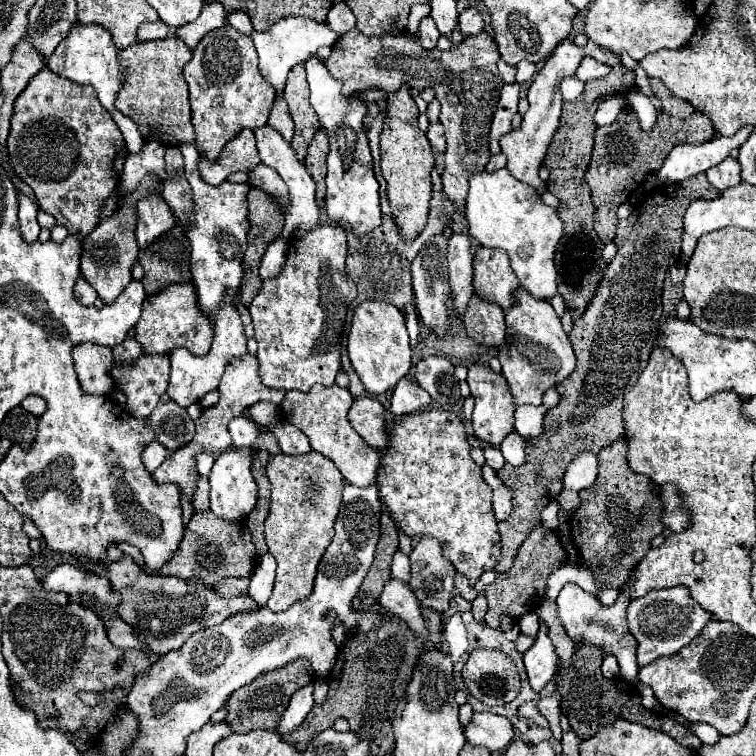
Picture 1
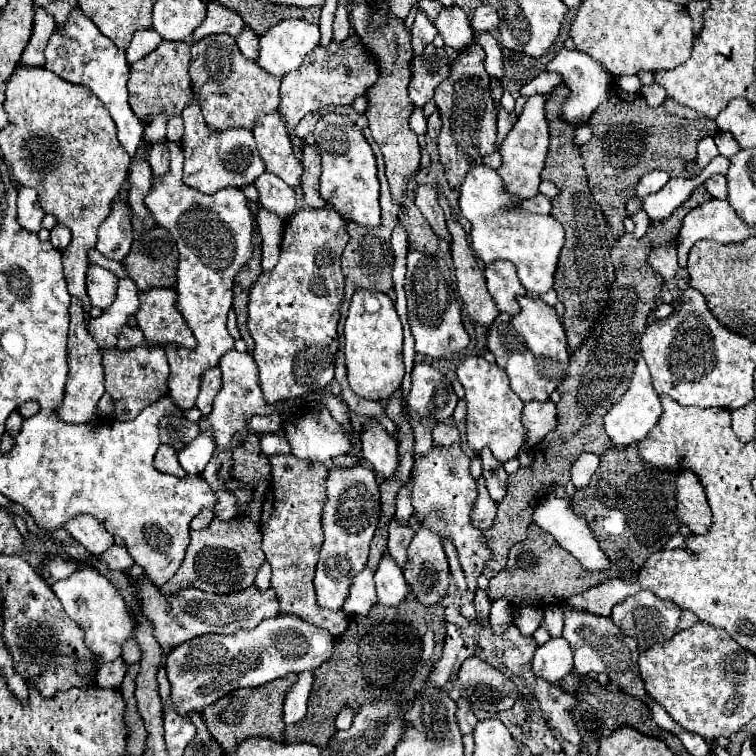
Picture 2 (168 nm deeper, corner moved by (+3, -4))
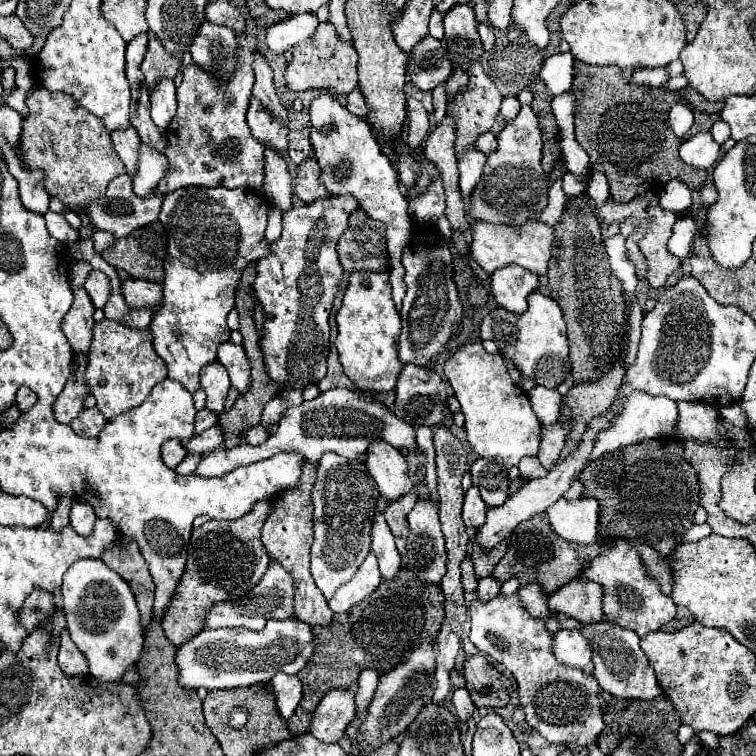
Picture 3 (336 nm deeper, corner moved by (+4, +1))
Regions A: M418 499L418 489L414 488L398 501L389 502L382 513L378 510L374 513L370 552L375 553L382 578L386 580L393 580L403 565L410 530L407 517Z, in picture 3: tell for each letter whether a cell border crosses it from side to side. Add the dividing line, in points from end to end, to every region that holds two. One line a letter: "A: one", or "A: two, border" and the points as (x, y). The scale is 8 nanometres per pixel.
A: two, border (382, 512), (390, 533), (394, 537), (396, 549), (402, 557)

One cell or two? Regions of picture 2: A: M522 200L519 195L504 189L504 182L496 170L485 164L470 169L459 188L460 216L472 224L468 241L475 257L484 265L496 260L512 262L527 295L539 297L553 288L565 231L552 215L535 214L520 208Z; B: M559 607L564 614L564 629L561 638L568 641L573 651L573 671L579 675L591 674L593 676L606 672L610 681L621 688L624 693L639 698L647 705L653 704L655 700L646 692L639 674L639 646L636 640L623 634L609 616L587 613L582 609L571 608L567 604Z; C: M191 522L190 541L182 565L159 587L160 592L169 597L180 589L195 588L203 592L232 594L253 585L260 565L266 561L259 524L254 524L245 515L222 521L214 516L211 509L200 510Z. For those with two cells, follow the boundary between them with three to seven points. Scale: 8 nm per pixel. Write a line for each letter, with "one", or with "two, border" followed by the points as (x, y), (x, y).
A: one
B: one
C: two, border (215, 517), (205, 527), (191, 530)

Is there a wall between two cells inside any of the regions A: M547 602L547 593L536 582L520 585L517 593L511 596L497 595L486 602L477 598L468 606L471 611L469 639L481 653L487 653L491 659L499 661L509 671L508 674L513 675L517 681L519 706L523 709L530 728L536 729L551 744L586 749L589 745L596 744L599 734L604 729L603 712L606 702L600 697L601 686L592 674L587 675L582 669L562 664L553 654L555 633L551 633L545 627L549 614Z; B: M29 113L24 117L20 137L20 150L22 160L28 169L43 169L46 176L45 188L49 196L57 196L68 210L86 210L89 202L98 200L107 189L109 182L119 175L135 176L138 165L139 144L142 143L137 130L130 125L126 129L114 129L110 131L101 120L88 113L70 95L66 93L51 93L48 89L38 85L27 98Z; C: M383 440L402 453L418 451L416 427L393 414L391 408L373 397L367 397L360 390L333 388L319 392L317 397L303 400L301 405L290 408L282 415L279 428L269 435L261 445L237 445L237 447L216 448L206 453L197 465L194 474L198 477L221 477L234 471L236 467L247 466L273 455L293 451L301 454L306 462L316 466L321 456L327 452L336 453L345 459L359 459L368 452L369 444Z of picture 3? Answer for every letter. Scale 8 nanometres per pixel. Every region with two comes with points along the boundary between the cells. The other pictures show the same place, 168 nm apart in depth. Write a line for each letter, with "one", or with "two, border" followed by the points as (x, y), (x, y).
A: two, border (517, 593), (528, 612), (538, 617), (545, 617)
B: two, border (110, 131), (109, 136), (112, 149), (124, 165), (126, 173)
C: one

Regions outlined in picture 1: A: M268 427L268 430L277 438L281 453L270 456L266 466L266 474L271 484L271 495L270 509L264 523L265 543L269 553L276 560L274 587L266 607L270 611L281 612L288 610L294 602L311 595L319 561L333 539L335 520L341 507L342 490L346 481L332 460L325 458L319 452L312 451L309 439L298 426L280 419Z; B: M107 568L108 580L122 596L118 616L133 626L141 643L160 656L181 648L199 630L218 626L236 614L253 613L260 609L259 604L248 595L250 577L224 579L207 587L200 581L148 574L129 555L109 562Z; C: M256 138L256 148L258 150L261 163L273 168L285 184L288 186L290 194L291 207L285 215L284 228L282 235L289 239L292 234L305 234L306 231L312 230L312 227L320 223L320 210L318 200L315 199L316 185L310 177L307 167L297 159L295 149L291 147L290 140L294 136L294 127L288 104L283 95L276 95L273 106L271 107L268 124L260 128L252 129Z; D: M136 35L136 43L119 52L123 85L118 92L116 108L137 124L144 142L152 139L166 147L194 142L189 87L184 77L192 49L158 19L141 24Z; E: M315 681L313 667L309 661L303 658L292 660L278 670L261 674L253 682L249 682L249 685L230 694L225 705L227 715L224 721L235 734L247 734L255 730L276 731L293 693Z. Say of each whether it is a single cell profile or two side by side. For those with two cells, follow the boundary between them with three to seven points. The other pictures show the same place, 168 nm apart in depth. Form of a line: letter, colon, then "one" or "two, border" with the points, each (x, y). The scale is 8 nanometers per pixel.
A: two, border (311, 451), (296, 455), (281, 453)
B: two, border (212, 587), (214, 591), (225, 596), (247, 595)
C: two, border (268, 124), (274, 127), (289, 142)
D: two, border (171, 34), (162, 39), (136, 42)
E: one

